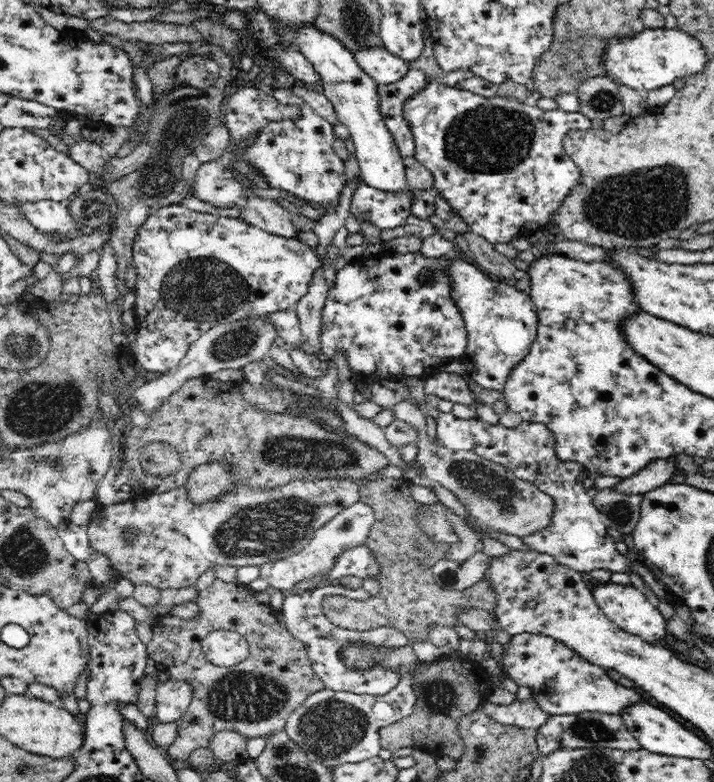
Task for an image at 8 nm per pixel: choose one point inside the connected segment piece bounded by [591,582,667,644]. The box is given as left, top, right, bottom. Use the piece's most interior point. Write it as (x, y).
(627, 607)

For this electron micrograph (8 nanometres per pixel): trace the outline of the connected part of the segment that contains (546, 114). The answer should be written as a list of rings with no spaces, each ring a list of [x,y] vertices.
[[[441,79],[437,80],[437,82],[431,80],[431,83],[422,92],[418,92],[414,98],[408,98],[408,102],[404,102],[404,118],[407,120],[414,137],[415,153],[413,156],[434,175],[434,186],[438,190],[439,196],[450,204],[454,212],[462,217],[462,220],[467,222],[470,231],[479,234],[494,245],[498,244],[498,242],[509,243],[512,238],[518,235],[530,233],[530,236],[532,236],[532,232],[540,230],[542,226],[547,226],[552,222],[552,218],[558,212],[558,208],[566,200],[566,196],[582,182],[583,170],[579,168],[577,162],[574,162],[565,153],[562,142],[562,138],[569,130],[588,131],[592,128],[592,121],[580,112],[564,111],[562,109],[544,111],[537,106],[527,106],[527,104],[517,102],[514,99],[502,97],[485,98],[468,90],[450,87],[444,79]]]

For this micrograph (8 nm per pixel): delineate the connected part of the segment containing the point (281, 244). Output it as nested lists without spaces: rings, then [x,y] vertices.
[[[170,205],[159,208],[156,212],[148,215],[148,218],[140,224],[134,242],[133,264],[137,268],[136,298],[134,308],[136,315],[136,341],[133,342],[133,348],[136,352],[136,362],[146,371],[153,375],[159,375],[167,372],[182,360],[189,346],[202,336],[203,332],[209,331],[210,328],[218,327],[219,324],[228,324],[240,320],[259,319],[260,317],[270,316],[279,311],[294,309],[295,304],[309,290],[309,284],[313,282],[313,274],[321,270],[321,262],[314,251],[314,248],[304,244],[301,240],[295,238],[284,238],[283,236],[273,235],[261,228],[248,225],[242,220],[231,217],[214,216],[210,213],[192,211],[182,205]]]

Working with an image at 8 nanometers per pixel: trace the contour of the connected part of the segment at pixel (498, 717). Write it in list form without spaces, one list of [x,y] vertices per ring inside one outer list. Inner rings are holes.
[[[533,697],[523,701],[514,701],[508,706],[494,704],[487,700],[482,705],[483,711],[490,719],[505,725],[516,725],[525,729],[540,728],[549,719],[552,714],[546,714],[533,701]]]

